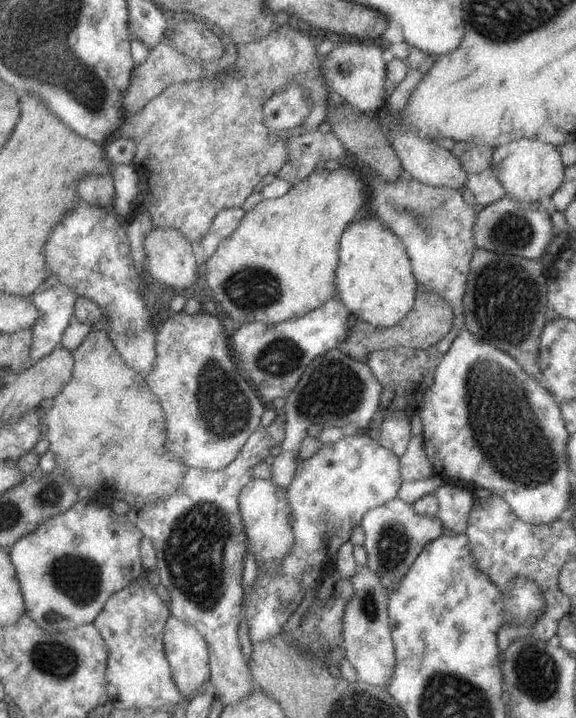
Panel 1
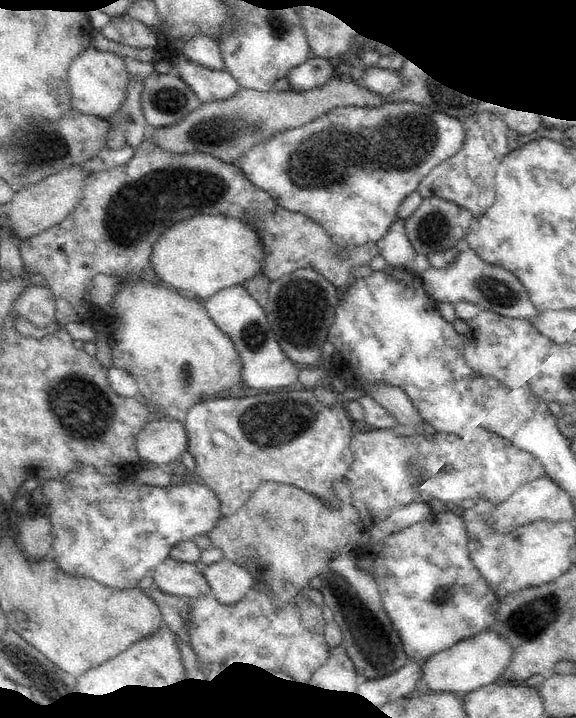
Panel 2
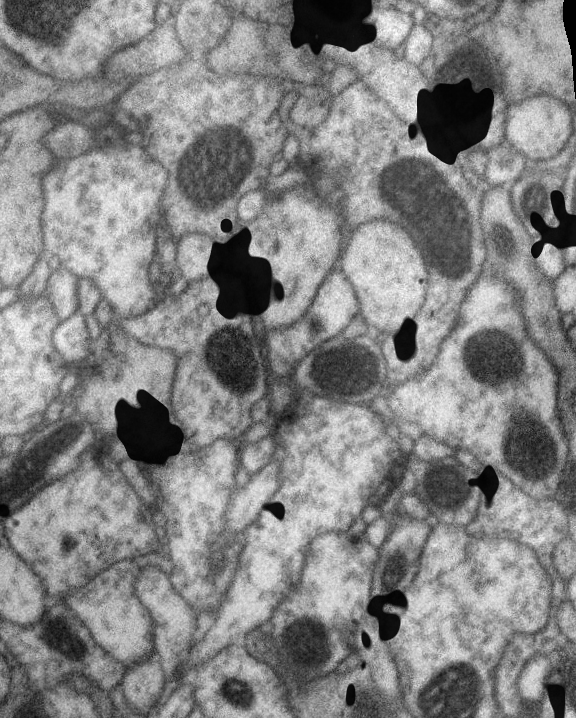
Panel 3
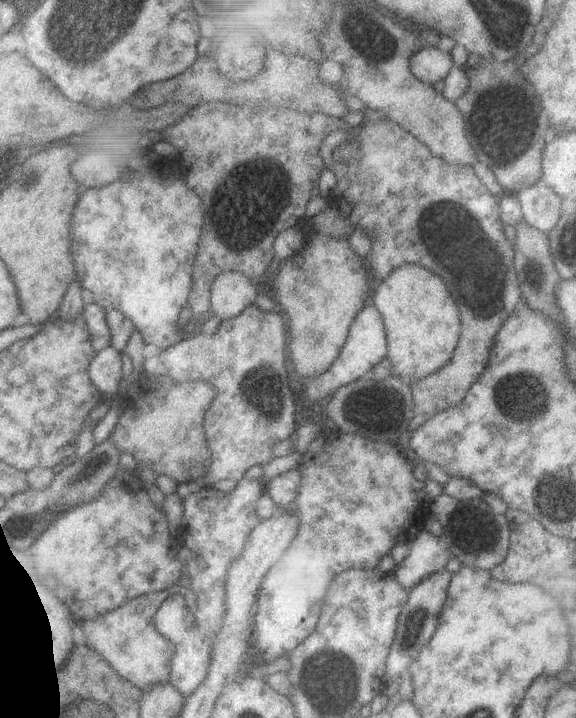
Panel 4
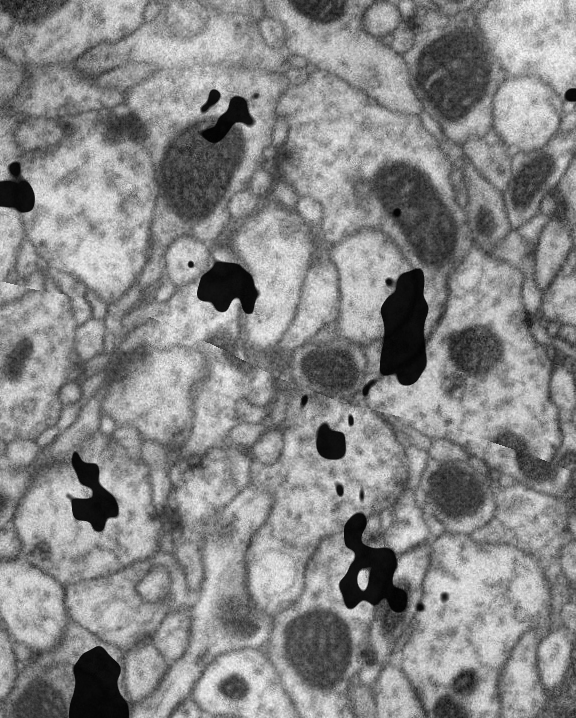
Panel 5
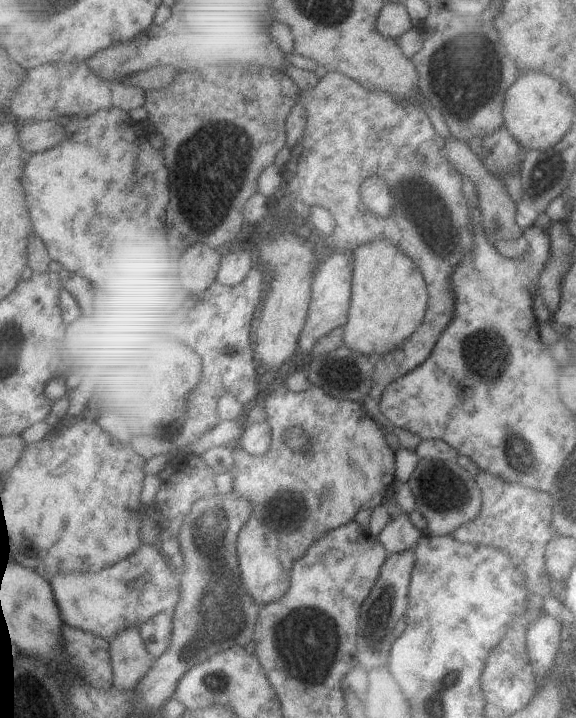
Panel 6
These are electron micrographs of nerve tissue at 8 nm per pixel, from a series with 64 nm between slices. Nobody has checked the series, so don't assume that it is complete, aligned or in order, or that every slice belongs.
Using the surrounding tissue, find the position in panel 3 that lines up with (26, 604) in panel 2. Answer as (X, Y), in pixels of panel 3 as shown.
(13, 144)

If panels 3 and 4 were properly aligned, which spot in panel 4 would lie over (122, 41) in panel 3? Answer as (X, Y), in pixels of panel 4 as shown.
(161, 74)

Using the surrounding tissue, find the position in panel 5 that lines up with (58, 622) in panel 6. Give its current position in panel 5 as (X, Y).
(70, 625)

